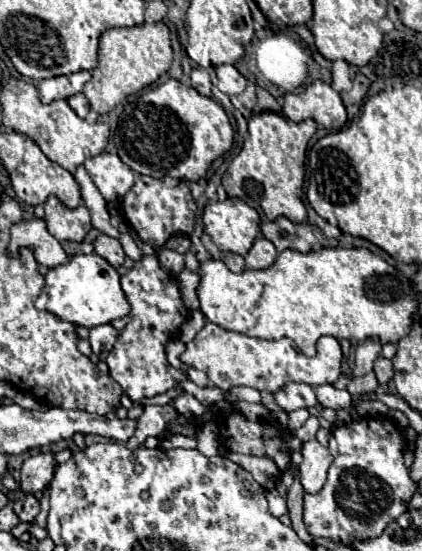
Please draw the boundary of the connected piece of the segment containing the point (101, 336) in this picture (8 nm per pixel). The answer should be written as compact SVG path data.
M98 325L98 327L92 327L90 329L90 347L96 355L104 353L104 351L110 351L114 347L114 341L118 339L118 331L112 327L112 325Z

